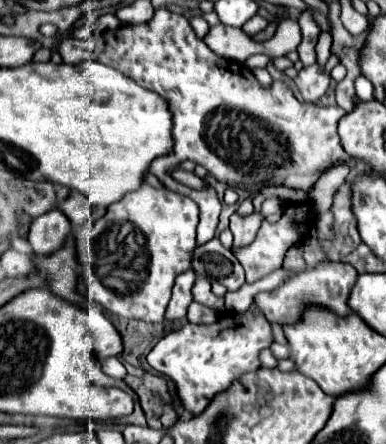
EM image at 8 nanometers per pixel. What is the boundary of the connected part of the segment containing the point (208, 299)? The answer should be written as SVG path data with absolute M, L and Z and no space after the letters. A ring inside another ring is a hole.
M199 278L197 282L195 282L195 286L193 286L193 300L195 302L199 302L199 304L203 304L203 306L207 306L207 308L213 308L213 310L217 310L217 312L221 312L223 310L223 298L219 300L213 292L211 292L211 284L205 280L205 278Z

